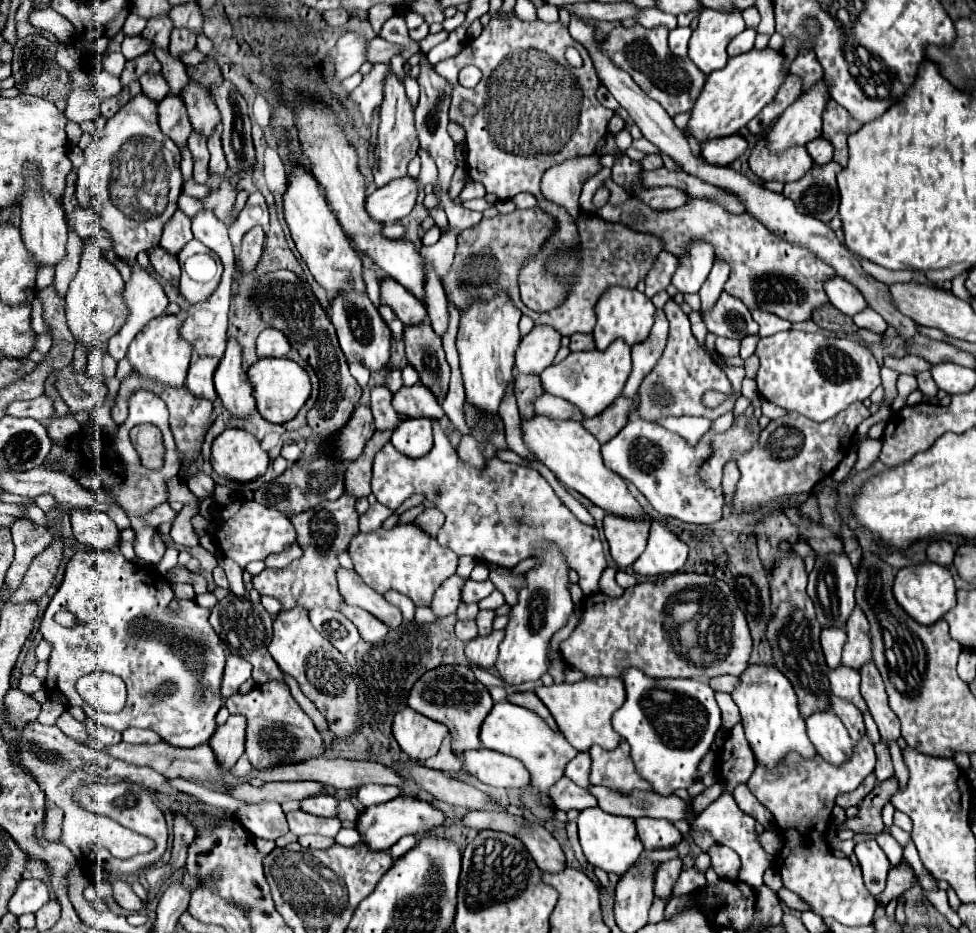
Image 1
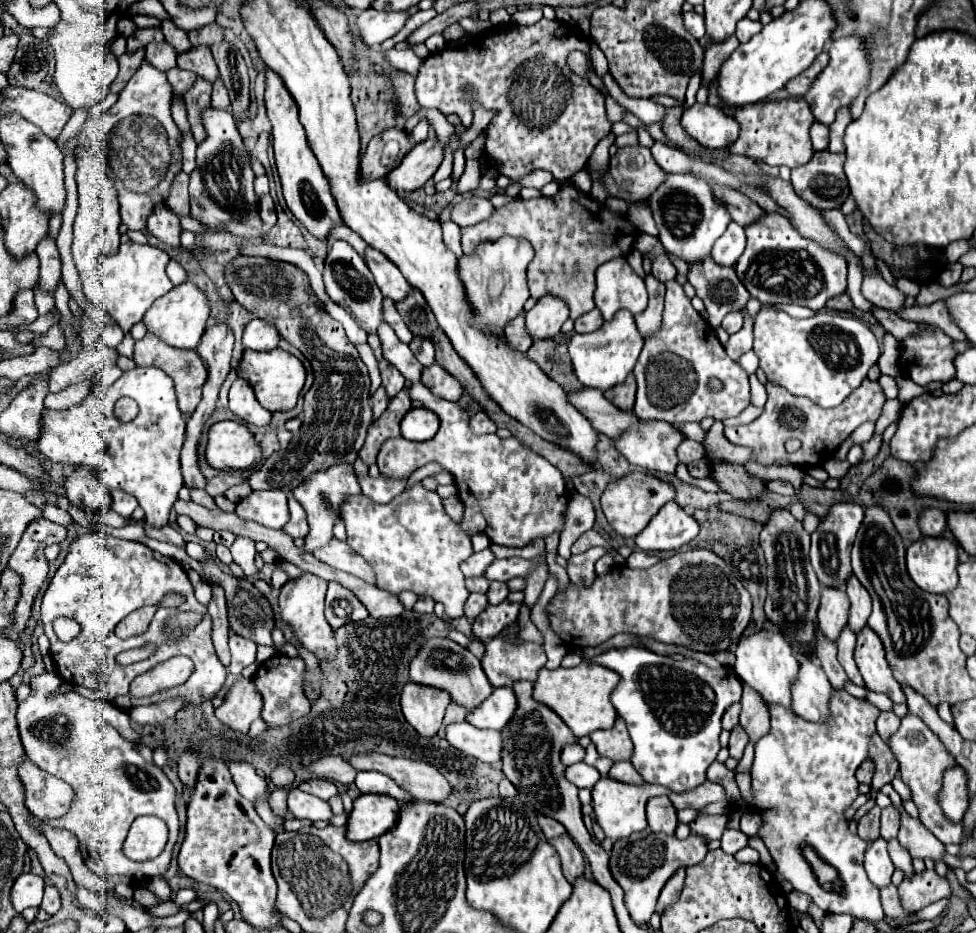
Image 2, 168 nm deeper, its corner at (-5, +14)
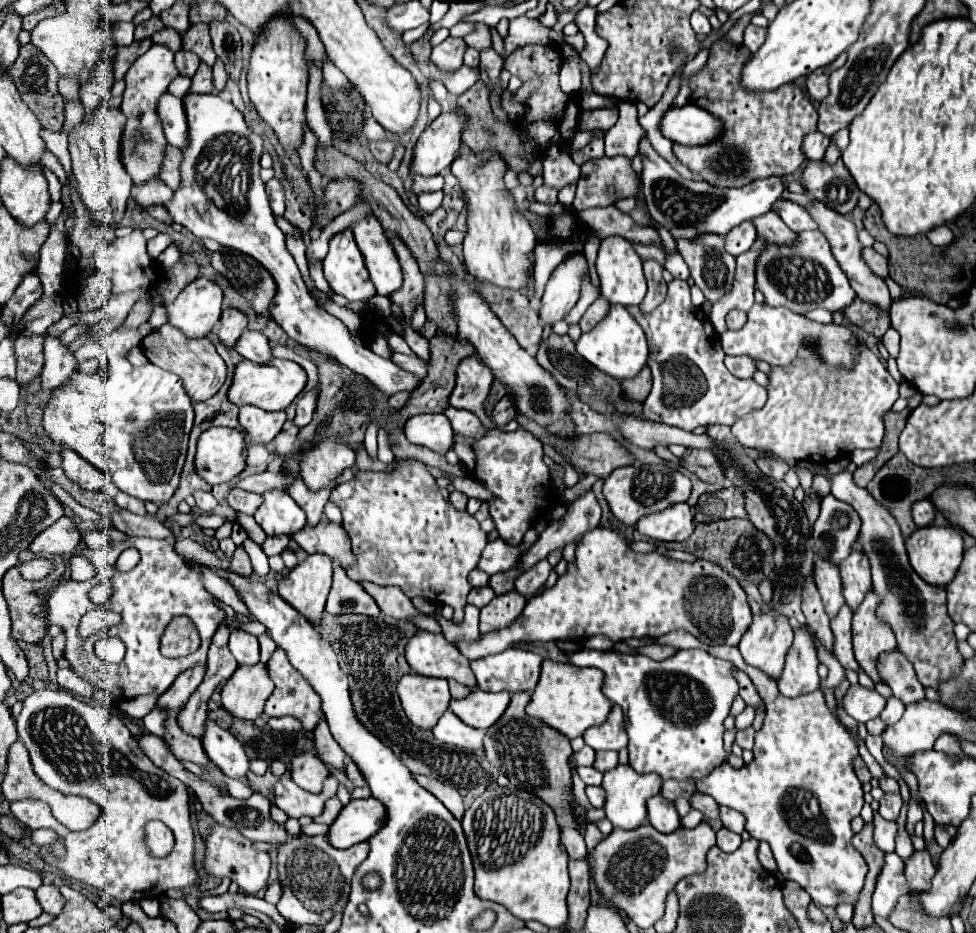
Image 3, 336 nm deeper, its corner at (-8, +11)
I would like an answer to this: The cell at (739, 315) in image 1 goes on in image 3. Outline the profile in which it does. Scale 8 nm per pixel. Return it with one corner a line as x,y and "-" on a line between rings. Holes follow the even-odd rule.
702,234
694,240
678,238
676,248
686,260
696,286
708,302
716,302
732,288
736,260
724,250
724,236

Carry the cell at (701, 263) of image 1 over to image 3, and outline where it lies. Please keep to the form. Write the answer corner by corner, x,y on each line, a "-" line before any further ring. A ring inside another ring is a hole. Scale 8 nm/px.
646,134
638,144
638,154
642,156
642,192
646,196
646,206
650,216
660,222
674,238
694,238
702,232
726,234
730,228
744,220
758,218
772,210
772,204
782,198
784,180
780,176
770,176
764,180
754,180
742,188
714,188
704,180
682,178
648,142

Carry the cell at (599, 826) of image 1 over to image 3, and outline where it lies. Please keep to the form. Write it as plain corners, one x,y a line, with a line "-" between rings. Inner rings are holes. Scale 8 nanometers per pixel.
618,764
612,770
604,772
602,788
606,790
606,806
604,806
606,818
618,828
634,830
646,820
646,800
660,792
662,778
658,774
654,774
654,772
640,774
634,768
630,768
628,764

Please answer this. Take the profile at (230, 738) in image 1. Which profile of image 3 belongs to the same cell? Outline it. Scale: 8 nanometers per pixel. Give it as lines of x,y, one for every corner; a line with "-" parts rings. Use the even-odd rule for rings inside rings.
258,662
254,666
238,666
234,676
222,686
222,706
236,718
256,720
272,690
274,682
266,664

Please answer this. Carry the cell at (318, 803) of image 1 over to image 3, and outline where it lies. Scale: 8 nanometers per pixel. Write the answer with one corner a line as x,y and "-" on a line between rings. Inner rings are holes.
302,752
290,760
290,774
300,788
318,794
322,790
324,778
328,776
328,768
316,754

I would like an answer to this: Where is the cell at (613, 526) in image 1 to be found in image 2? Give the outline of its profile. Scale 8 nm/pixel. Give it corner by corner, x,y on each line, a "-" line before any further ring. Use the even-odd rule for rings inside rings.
629,473
627,477
623,479
617,479
617,481
611,481
601,497
601,507
603,507
603,513
609,521
609,525
625,539
633,539
637,537
645,527
647,523
651,521
651,517
657,515
657,511
675,497
675,489
671,483
665,483
649,473

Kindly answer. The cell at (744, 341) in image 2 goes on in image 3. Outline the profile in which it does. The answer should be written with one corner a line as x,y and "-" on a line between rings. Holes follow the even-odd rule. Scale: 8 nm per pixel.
758,238
756,244
748,252
744,252
736,258
736,274
734,274
732,290
728,294
724,294
720,298
720,302
716,302
712,306
709,315
709,320
716,332
723,330
721,324
725,322
725,317
732,308
738,308
744,312
748,312
752,308
754,284
756,284
756,262
758,262
758,256
760,256
764,244
766,244
764,238

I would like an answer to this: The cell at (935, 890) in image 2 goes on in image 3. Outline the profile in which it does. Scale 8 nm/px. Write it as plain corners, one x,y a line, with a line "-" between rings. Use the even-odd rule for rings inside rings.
928,848
914,850
914,854
906,860
906,878
908,878
912,892
916,892
916,890
920,892
920,890
930,888
930,880
934,876
934,872
936,872
936,868
930,860

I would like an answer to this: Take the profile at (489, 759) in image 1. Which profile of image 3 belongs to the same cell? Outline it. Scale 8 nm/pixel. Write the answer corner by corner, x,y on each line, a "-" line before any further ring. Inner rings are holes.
446,710
438,724
432,728
432,734
436,740
444,744
454,744
466,750
482,750
482,740
484,740
484,730
474,730
466,726
454,712

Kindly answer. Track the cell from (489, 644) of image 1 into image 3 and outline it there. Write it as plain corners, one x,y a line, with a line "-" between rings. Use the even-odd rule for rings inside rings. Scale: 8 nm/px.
516,590
496,596
488,606
480,610
480,632
494,632
510,626
510,622
520,616
524,604
526,598

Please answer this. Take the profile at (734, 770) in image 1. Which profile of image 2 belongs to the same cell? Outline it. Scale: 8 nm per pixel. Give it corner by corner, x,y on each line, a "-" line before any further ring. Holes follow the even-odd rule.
743,689
741,697
741,727
749,735
751,743
757,743
763,735
769,733
769,711
751,689

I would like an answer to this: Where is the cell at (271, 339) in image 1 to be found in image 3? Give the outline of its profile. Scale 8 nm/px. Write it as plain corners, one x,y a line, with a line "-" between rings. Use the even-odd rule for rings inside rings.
246,330
238,342
234,344
234,350
246,358
246,360
252,360
256,364
266,364
272,360
272,352
270,352
270,344
268,344
268,338
262,334
262,332
252,332
252,330

